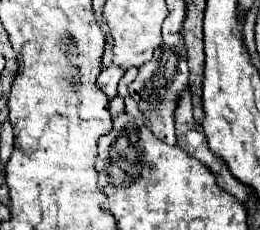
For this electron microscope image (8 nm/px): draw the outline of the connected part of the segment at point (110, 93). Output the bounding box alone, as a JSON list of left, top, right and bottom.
[97,64,123,100]

